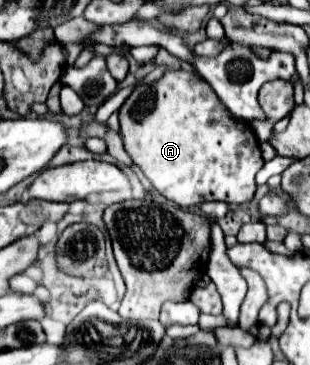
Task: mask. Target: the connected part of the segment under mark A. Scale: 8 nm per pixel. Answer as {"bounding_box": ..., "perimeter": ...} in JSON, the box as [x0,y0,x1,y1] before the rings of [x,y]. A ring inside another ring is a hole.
{"bounding_box":[121,71,265,209],"perimeter":[[[167,71],[159,81],[143,87],[129,95],[129,109],[121,109],[121,125],[129,127],[129,157],[153,187],[185,209],[203,201],[223,201],[229,205],[251,201],[257,189],[255,175],[265,161],[249,123],[229,115],[211,87],[193,71]]]}

